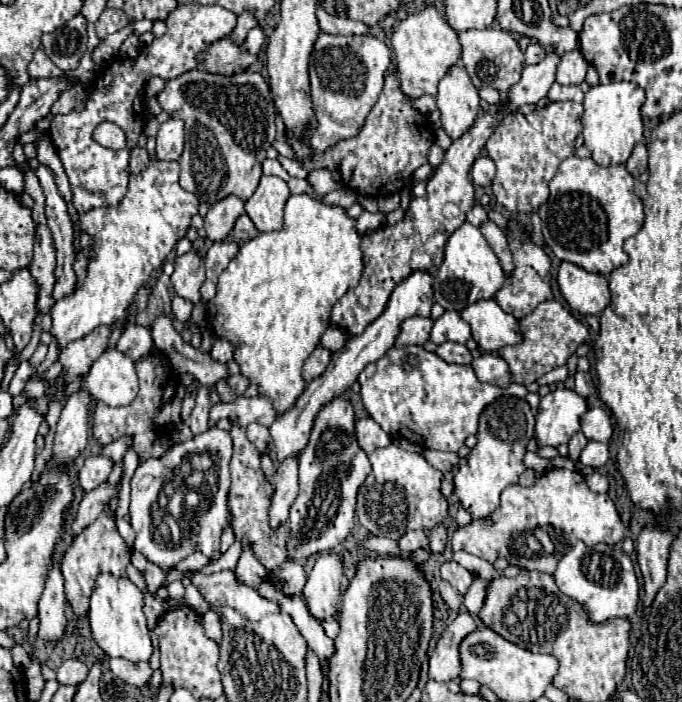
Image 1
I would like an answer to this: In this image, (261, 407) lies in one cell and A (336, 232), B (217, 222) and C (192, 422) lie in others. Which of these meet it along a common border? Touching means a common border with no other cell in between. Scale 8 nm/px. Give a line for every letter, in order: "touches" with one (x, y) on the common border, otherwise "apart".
A: touches (271, 402)
B: apart
C: touches (208, 416)

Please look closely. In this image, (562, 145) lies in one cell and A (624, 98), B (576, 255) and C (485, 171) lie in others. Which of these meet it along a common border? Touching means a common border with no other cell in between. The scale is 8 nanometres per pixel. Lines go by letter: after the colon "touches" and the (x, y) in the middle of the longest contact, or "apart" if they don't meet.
A: touches (583, 123)
B: touches (555, 174)
C: touches (494, 164)

